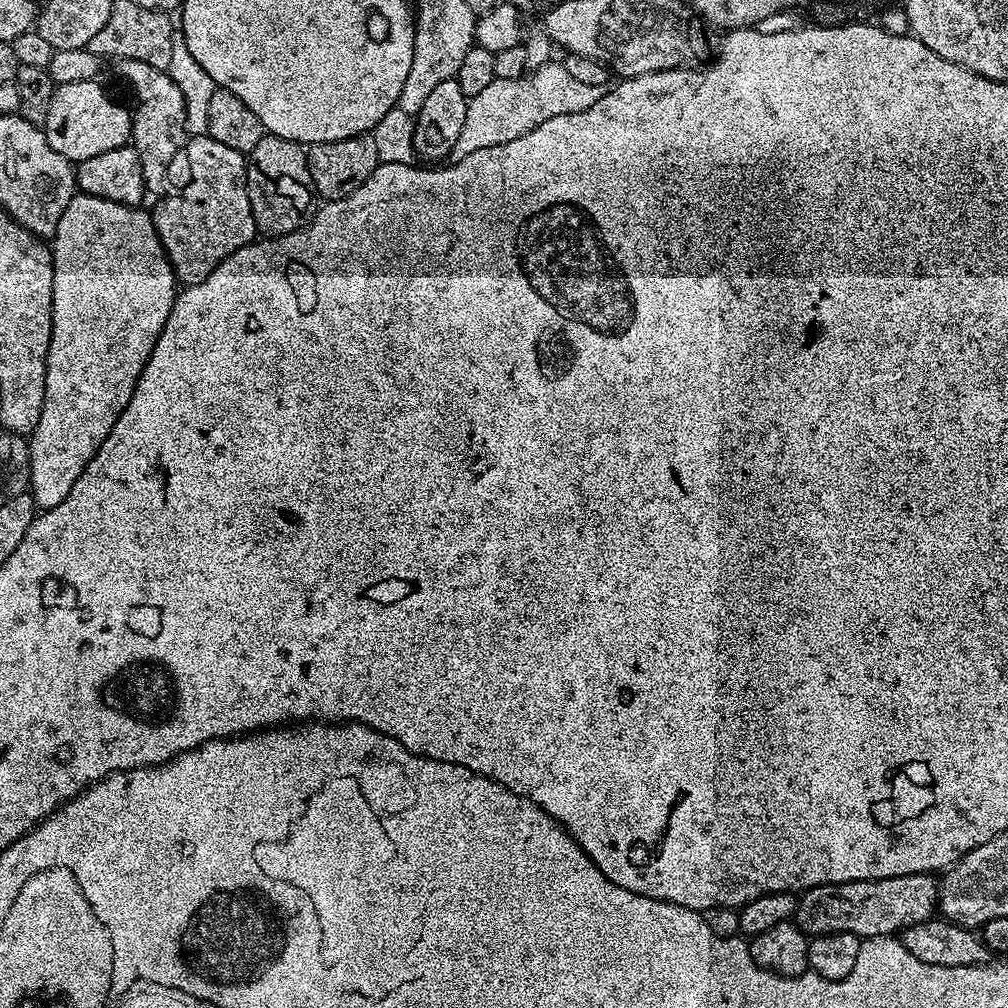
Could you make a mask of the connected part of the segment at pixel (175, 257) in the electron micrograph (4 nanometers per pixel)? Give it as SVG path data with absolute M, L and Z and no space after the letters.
M205 134L193 135L185 143L182 156L192 167L188 172L188 185L184 188L184 200L196 220L189 224L171 224L164 204L153 207L151 213L176 279L187 286L205 280L230 253L253 243L258 233L248 197L245 153L230 150L230 146L222 146L222 142L214 142L214 138Z

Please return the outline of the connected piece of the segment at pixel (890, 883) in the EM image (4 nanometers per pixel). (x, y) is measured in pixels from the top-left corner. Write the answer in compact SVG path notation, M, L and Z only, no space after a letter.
M927 872L898 878L823 884L807 889L796 901L795 923L805 936L845 932L861 938L896 936L905 928L933 919L938 908L938 880Z

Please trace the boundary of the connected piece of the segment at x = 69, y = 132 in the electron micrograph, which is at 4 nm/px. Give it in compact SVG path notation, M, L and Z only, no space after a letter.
M96 80L59 85L50 102L50 114L46 114L42 127L48 145L73 162L125 147L134 132L131 111L115 104Z

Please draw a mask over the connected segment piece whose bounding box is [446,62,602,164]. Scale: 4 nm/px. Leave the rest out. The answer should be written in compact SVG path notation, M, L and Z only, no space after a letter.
M549 62L541 68L532 68L517 80L494 79L490 86L486 86L486 90L482 90L482 94L470 97L464 129L458 134L456 146L451 148L447 161L457 164L474 150L486 150L486 146L514 142L514 138L522 138L522 134L542 126L546 118L558 118L558 114L578 114L594 106L601 95L601 89L577 82L560 62Z

